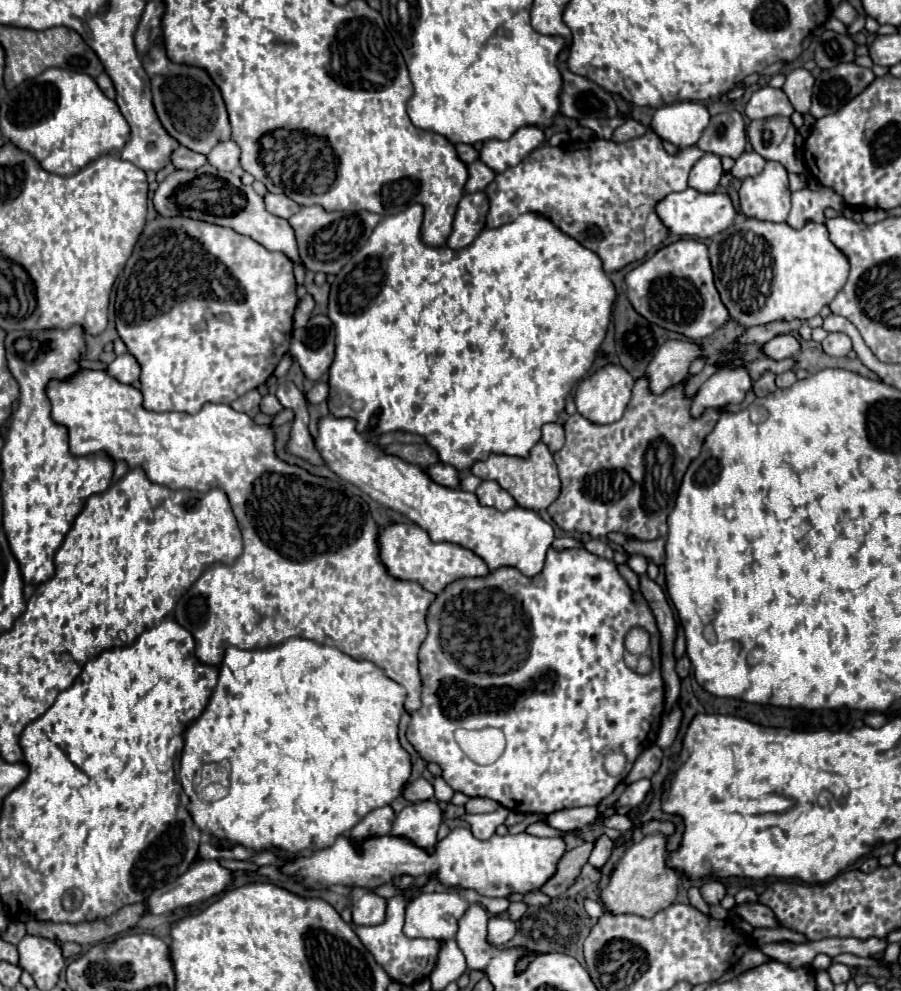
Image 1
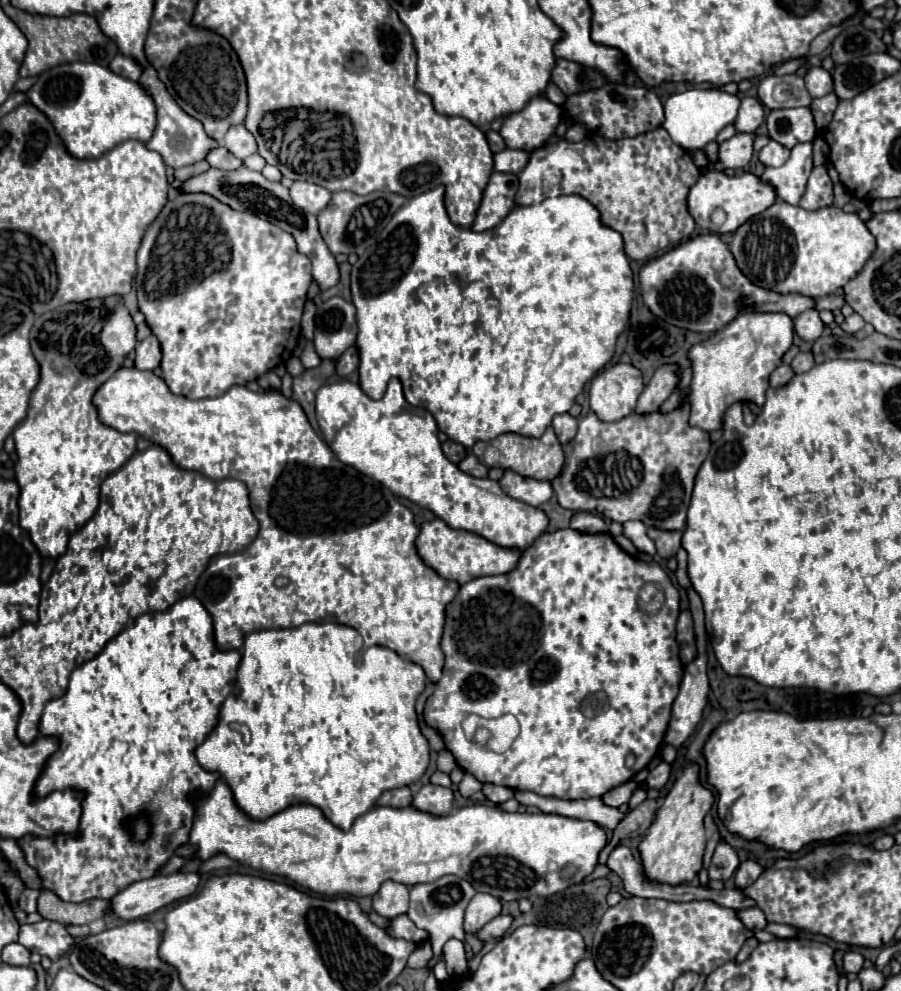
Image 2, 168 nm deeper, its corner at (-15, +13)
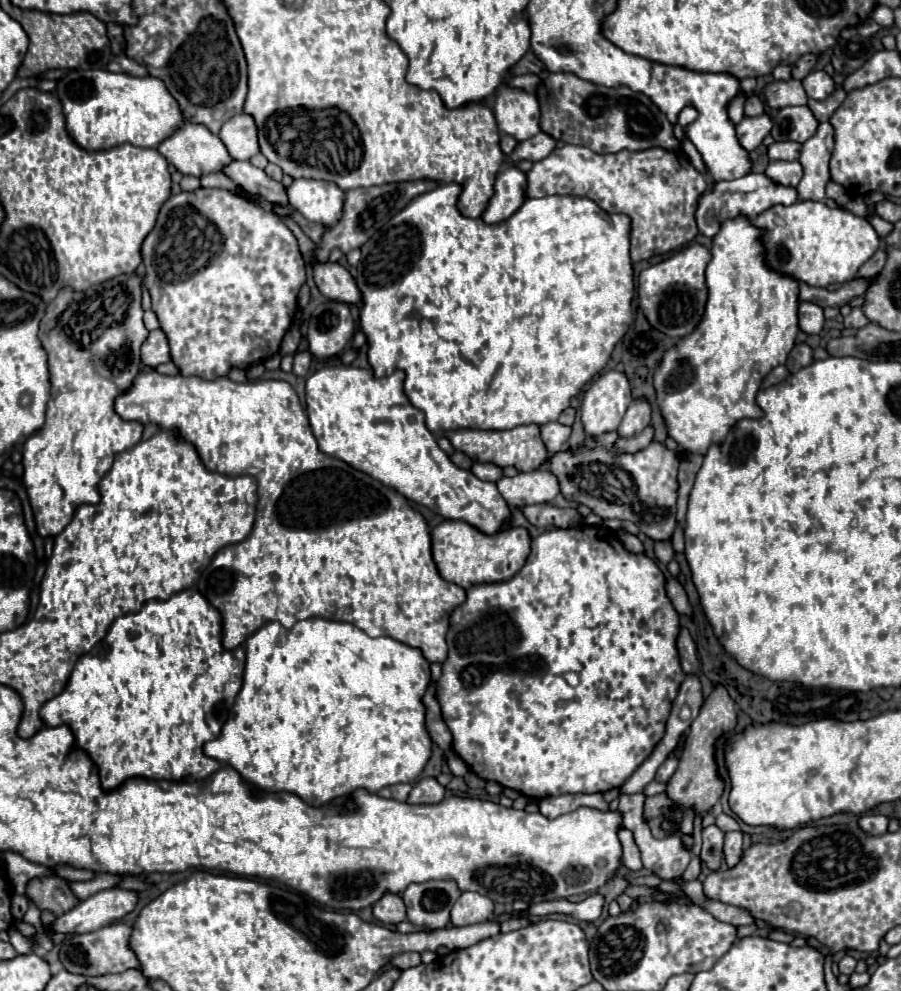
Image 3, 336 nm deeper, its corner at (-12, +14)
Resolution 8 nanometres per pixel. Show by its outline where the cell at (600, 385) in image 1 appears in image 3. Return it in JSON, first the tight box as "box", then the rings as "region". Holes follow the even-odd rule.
{"box":[580,371,630,437],"region":[[[608,371],[600,375],[584,393],[580,407],[586,435],[598,437],[616,431],[630,403],[630,383],[624,373]]]}

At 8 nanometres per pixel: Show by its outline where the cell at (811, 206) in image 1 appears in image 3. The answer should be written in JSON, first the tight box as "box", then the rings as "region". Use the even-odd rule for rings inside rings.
{"box":[798,121,834,201],"region":[[[828,121],[820,123],[818,131],[802,143],[802,155],[800,163],[804,167],[804,177],[798,185],[800,199],[810,201],[822,201],[824,199],[824,187],[830,181],[828,161],[834,149],[834,129]]]}

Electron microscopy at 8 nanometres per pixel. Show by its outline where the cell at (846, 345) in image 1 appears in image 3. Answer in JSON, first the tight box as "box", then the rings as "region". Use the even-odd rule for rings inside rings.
{"box":[844,307,868,329],"region":[[[854,307],[852,313],[848,317],[844,317],[844,327],[854,327],[854,329],[860,329],[864,325],[868,325],[868,317],[864,315],[864,311],[860,307]]]}

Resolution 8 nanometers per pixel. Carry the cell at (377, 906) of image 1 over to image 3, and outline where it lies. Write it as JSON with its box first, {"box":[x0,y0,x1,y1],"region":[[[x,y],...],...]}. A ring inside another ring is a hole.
{"box":[374,895,406,925],"region":[[[384,895],[374,907],[374,917],[382,923],[382,925],[394,925],[406,919],[406,909],[404,909],[404,901],[400,895]]]}

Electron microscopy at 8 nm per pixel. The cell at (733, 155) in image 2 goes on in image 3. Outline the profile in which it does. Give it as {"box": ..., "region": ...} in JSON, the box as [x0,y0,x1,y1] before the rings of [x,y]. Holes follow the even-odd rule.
{"box":[736,113,772,151],"region":[[[762,113],[760,117],[744,117],[742,123],[736,127],[736,133],[742,147],[754,151],[770,133],[770,129],[772,129],[772,115]]]}

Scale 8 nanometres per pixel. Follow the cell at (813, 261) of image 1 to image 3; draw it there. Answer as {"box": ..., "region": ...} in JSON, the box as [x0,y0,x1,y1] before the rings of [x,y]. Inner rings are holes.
{"box":[754,201,880,287],"region":[[[796,201],[794,205],[774,205],[760,213],[754,219],[754,225],[764,229],[764,245],[766,245],[766,263],[768,267],[782,271],[798,281],[804,281],[812,287],[828,287],[832,283],[846,283],[856,277],[860,265],[864,265],[880,247],[880,237],[874,227],[844,209],[830,209],[822,201]]]}

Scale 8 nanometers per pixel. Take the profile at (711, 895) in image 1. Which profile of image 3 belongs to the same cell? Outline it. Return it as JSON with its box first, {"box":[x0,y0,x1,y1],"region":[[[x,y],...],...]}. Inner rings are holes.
{"box":[700,825,724,871],"region":[[[716,825],[704,827],[702,829],[702,851],[700,851],[700,859],[712,871],[716,871],[720,867],[722,847],[724,847],[724,831],[720,831]]]}

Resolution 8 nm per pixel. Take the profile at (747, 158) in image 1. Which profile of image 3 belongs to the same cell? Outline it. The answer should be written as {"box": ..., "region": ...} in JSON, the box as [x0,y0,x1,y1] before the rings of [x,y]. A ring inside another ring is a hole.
{"box":[768,141,802,161],"region":[[[782,141],[782,143],[774,143],[768,147],[768,157],[772,161],[776,161],[776,159],[794,161],[800,157],[800,149],[802,149],[802,145],[796,141]]]}

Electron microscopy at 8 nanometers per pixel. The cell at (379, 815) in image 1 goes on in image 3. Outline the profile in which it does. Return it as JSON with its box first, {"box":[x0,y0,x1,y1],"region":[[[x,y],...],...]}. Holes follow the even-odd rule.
{"box":[380,785,412,801],"region":[[[390,785],[390,787],[384,787],[380,789],[380,797],[396,797],[396,801],[406,801],[408,793],[410,793],[412,785]]]}

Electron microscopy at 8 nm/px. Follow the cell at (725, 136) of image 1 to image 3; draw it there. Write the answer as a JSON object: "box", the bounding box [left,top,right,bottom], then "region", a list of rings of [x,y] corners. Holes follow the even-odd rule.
{"box":[744,95,766,117],"region":[[[750,95],[748,101],[746,101],[746,105],[744,105],[744,113],[746,113],[746,117],[756,117],[756,115],[764,113],[764,107],[766,107],[766,103],[764,103],[762,97]]]}

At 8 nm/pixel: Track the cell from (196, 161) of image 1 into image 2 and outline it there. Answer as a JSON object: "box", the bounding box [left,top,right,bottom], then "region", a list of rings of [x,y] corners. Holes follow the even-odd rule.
{"box":[207,146,243,170],"region":[[[217,146],[215,150],[211,150],[211,154],[207,154],[207,162],[215,168],[223,168],[223,170],[233,170],[237,166],[241,166],[243,162],[239,158],[235,158],[227,148]]]}

